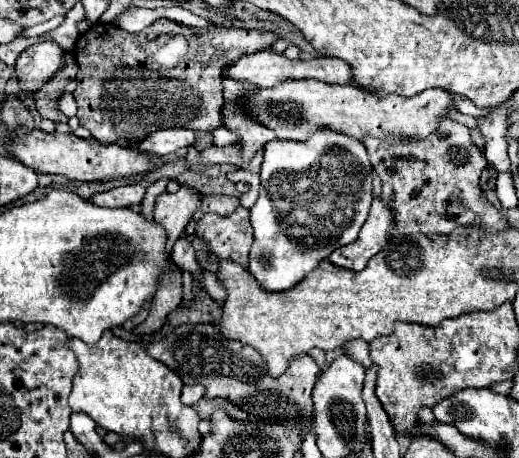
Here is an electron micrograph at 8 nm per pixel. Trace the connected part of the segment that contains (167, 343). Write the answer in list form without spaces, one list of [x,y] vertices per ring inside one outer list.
[[[181,325],[169,337],[149,343],[147,353],[177,371],[185,385],[201,383],[205,387],[205,397],[209,399],[231,399],[235,405],[243,407],[243,411],[257,417],[311,417],[311,389],[317,381],[319,367],[309,355],[295,357],[287,371],[273,379],[267,375],[267,365],[263,365],[263,359],[255,349],[247,347],[245,361],[245,345],[225,339],[213,325]]]

